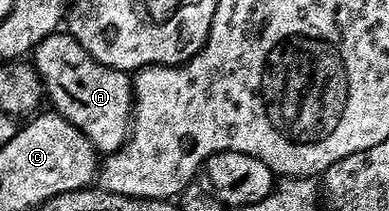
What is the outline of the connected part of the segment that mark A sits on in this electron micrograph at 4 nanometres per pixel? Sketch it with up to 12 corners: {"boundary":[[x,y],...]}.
{"boundary":[[57,29],[31,52],[43,94],[111,153],[134,119],[132,75]]}

